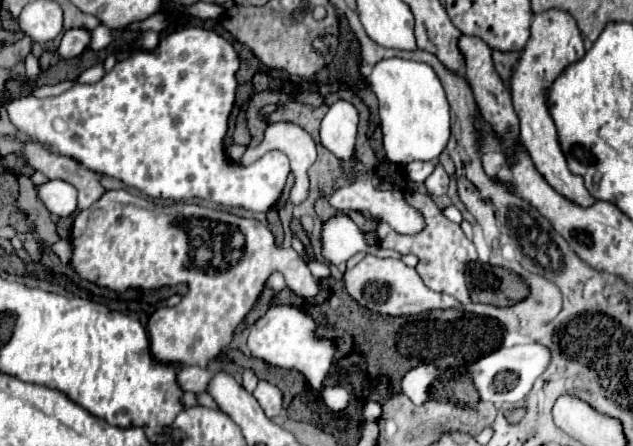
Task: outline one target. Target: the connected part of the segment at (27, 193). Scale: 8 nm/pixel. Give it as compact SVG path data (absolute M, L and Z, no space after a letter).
M20 175L18 183L20 183L20 189L22 189L22 195L18 197L18 207L30 217L30 221L36 227L38 237L44 243L56 243L60 239L58 233L56 233L56 223L52 221L50 211L46 209L46 205L38 199L36 185L26 175Z

